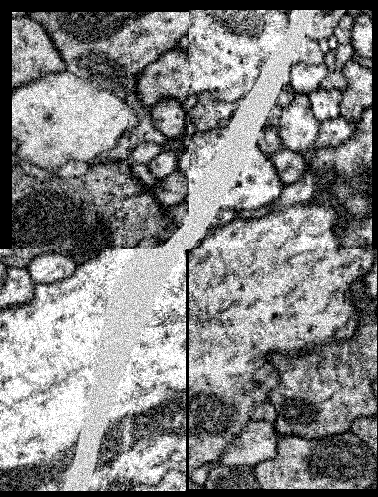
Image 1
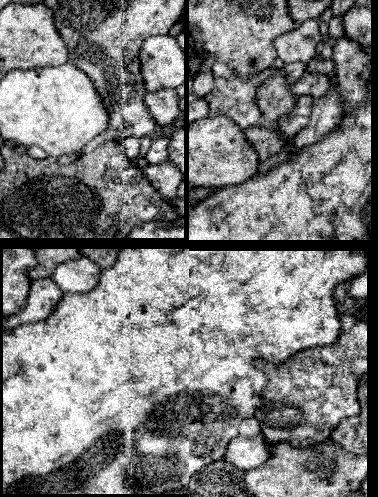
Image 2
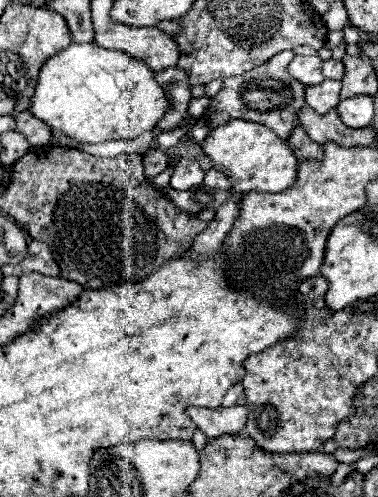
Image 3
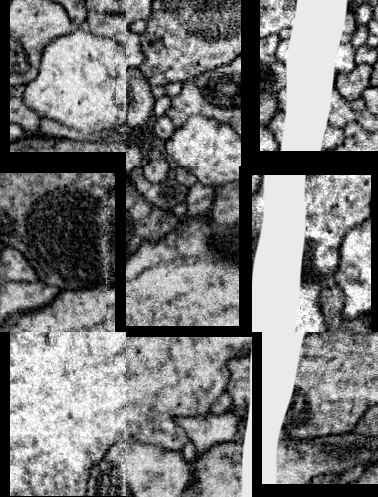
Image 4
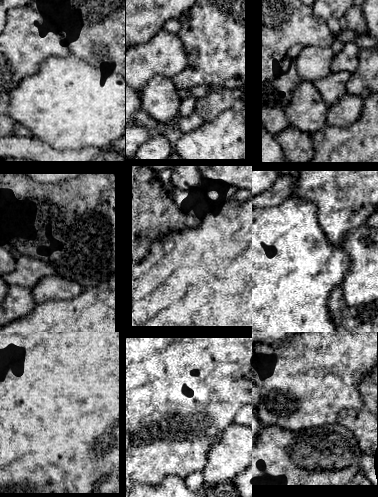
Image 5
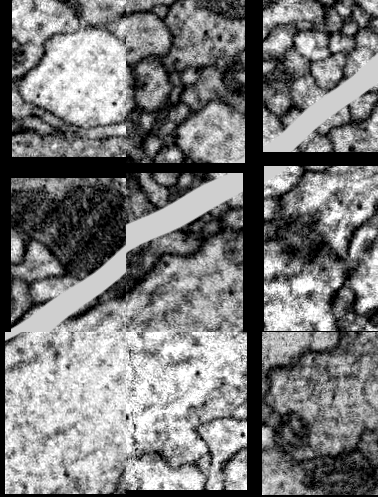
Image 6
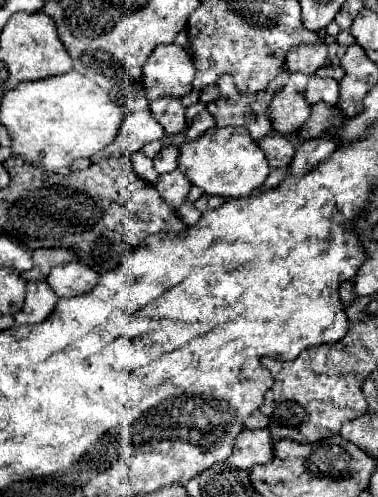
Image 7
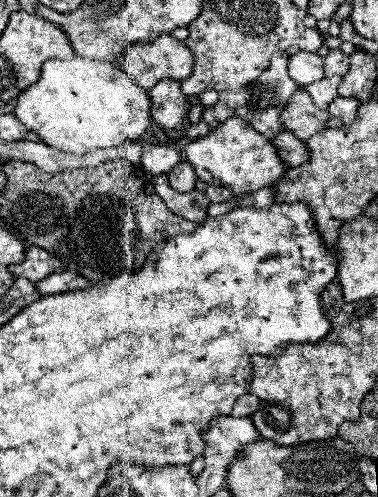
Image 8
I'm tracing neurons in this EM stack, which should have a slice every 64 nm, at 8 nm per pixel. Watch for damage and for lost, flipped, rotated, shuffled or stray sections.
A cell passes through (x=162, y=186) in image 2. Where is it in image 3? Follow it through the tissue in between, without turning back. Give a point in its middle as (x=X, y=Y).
(x=187, y=175)

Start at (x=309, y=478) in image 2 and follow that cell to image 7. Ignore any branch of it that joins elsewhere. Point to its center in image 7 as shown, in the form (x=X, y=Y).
(x=334, y=472)

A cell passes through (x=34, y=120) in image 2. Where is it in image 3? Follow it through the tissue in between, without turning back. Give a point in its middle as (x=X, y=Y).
(x=94, y=95)

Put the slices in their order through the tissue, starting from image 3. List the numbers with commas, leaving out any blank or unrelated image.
3, 4, 6, 8, 5, 1, 7, 2

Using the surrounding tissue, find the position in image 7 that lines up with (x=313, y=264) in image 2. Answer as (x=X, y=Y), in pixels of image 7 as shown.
(x=324, y=262)

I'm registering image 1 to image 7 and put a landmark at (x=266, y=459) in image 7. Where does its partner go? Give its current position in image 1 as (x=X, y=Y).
(x=277, y=456)

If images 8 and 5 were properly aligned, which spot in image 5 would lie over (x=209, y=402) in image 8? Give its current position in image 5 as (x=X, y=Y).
(x=209, y=408)

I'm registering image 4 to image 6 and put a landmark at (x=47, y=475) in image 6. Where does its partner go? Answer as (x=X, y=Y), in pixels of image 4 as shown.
(x=29, y=459)

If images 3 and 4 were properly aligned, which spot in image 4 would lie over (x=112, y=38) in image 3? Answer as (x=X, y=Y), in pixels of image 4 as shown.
(x=100, y=22)

